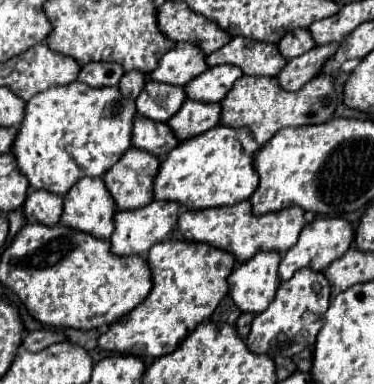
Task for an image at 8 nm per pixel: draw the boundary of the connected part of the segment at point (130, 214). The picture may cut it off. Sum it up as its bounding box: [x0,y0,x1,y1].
[111,200,179,256]

